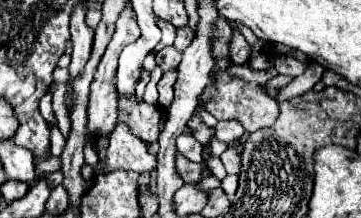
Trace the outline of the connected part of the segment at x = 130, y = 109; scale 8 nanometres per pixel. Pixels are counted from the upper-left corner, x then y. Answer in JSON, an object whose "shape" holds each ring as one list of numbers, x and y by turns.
{"shape":[[134,96,132,98,120,98,120,120,118,122,128,122,132,132,146,140,158,140,158,122,162,116,162,110,158,110,160,106,150,106,144,102,136,102]]}

